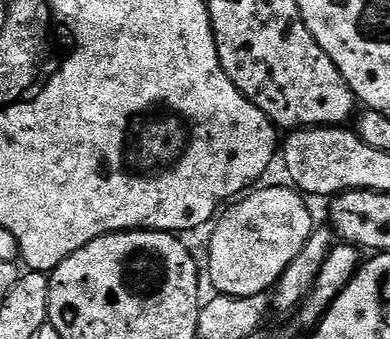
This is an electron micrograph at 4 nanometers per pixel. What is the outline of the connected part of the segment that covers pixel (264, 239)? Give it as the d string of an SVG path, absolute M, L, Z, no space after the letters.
M270 185L267 189L255 188L253 191L247 192L245 196L235 200L225 210L226 214L223 212L217 218L216 224L213 226L214 234L210 237L210 281L218 288L215 290L221 296L251 297L260 291L258 281L277 283L284 275L288 263L292 263L292 259L296 259L296 255L300 255L304 243L308 243L311 233L316 228L314 217L312 214L306 213L305 203L307 204L307 202L305 200L302 200L303 202L294 201L295 190L283 185Z

